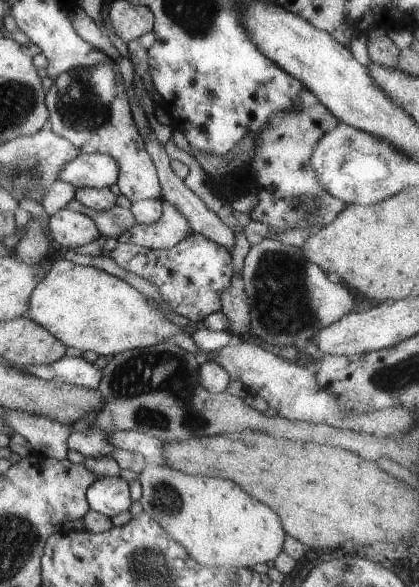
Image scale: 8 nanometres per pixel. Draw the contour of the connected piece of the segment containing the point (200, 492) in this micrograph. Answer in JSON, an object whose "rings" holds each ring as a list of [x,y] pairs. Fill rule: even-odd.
{"rings":[[[168,465],[147,466],[140,473],[138,482],[142,486],[140,503],[144,512],[166,531],[176,543],[186,547],[184,551],[205,567],[252,568],[260,563],[274,561],[283,551],[286,533],[282,523],[270,507],[254,501],[246,491],[242,491],[236,483],[218,477],[188,475],[176,471]]]}

